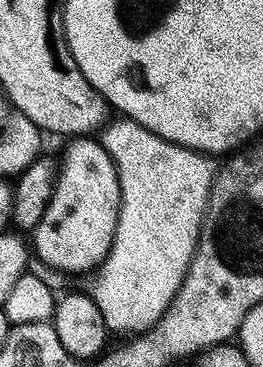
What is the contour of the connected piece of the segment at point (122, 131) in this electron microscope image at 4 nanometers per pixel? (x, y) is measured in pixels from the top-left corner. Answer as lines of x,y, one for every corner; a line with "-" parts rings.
130,118
112,119
101,132
101,143
115,163
121,186
121,206
111,253
98,269
99,281
93,297
112,333
142,334
153,327
173,302
177,290
191,265
203,216
207,213
207,199
211,181
217,171
216,161
206,153
193,151
171,143

